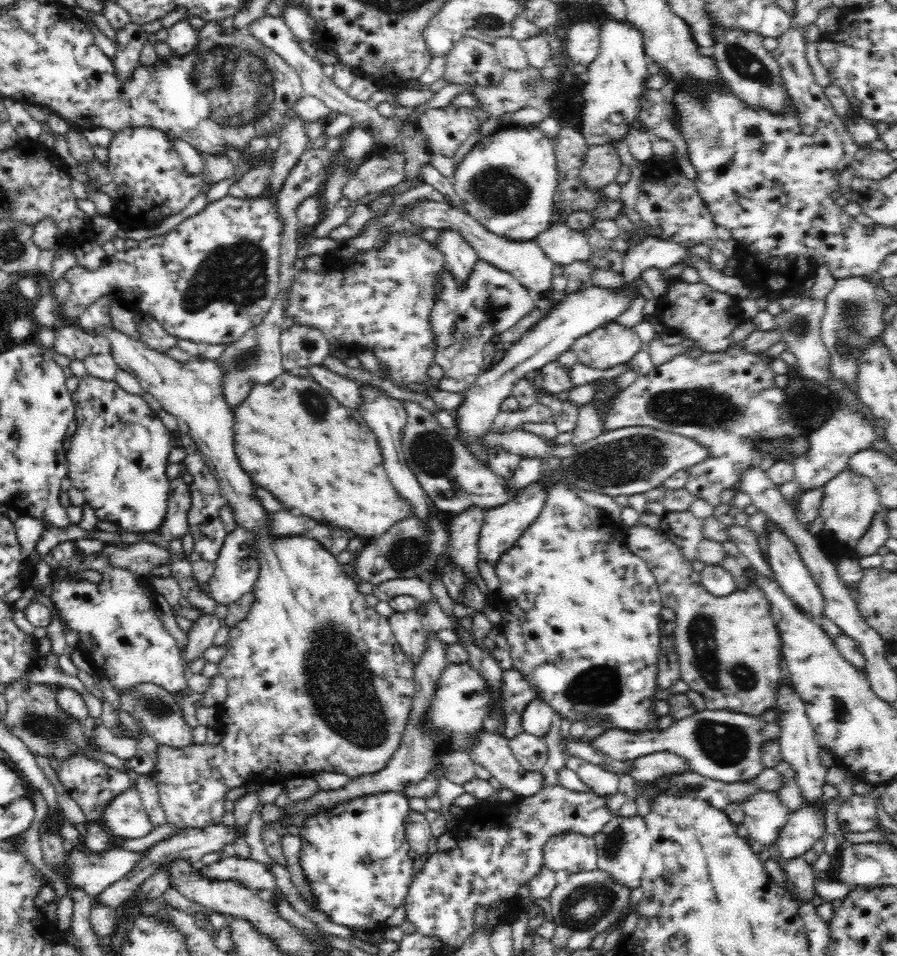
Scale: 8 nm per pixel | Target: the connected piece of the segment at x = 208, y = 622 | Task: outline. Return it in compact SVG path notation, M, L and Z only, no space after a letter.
M213 613L201 614L187 632L189 639L185 651L180 654L182 660L192 662L202 656L202 653L213 645L216 632L223 624L224 622Z

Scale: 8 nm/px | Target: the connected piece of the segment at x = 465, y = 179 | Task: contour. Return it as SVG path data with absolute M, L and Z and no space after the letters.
M504 126L495 135L484 137L465 155L454 170L454 190L462 199L462 209L474 220L498 236L526 242L536 239L549 229L554 196L557 190L558 169L552 139L536 126Z

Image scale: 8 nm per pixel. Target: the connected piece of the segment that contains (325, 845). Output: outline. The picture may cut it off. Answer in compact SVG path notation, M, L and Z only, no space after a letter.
M400 792L380 793L359 797L334 809L325 809L320 815L306 817L298 830L302 839L300 865L311 887L312 909L326 913L326 917L336 924L360 927L368 932L382 932L386 928L386 920L396 908L405 904L411 883L417 876L414 860L408 857L411 848L405 835L406 820L411 812L409 800Z

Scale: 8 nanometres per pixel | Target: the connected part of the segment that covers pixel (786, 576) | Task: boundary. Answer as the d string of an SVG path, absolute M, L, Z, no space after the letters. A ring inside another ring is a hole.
M768 520L766 524L766 532L768 540L770 541L769 552L769 565L771 566L771 576L780 585L780 588L784 591L784 594L790 598L790 600L801 608L803 612L807 612L811 618L819 618L820 614L825 614L824 595L814 580L812 573L808 570L808 567L804 564L802 557L797 551L794 542L790 541L778 524L774 524L773 520Z

